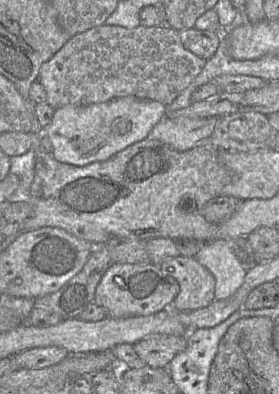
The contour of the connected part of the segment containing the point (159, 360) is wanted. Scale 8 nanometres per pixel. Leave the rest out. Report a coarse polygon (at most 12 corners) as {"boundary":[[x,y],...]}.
{"boundary":[[156,334],[135,343],[146,366],[165,369],[187,336]]}

